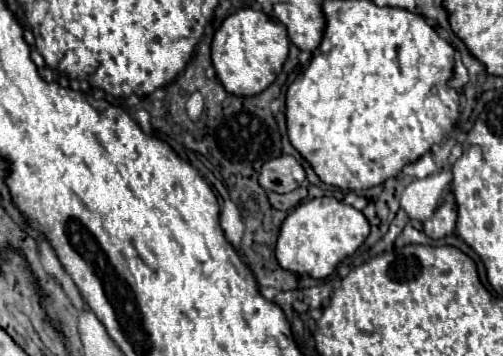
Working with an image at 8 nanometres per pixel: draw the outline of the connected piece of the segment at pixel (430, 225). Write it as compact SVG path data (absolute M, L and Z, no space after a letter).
M449 198L435 210L435 214L429 220L423 222L423 228L429 238L439 240L455 230L455 222L457 222L457 204L453 198Z

